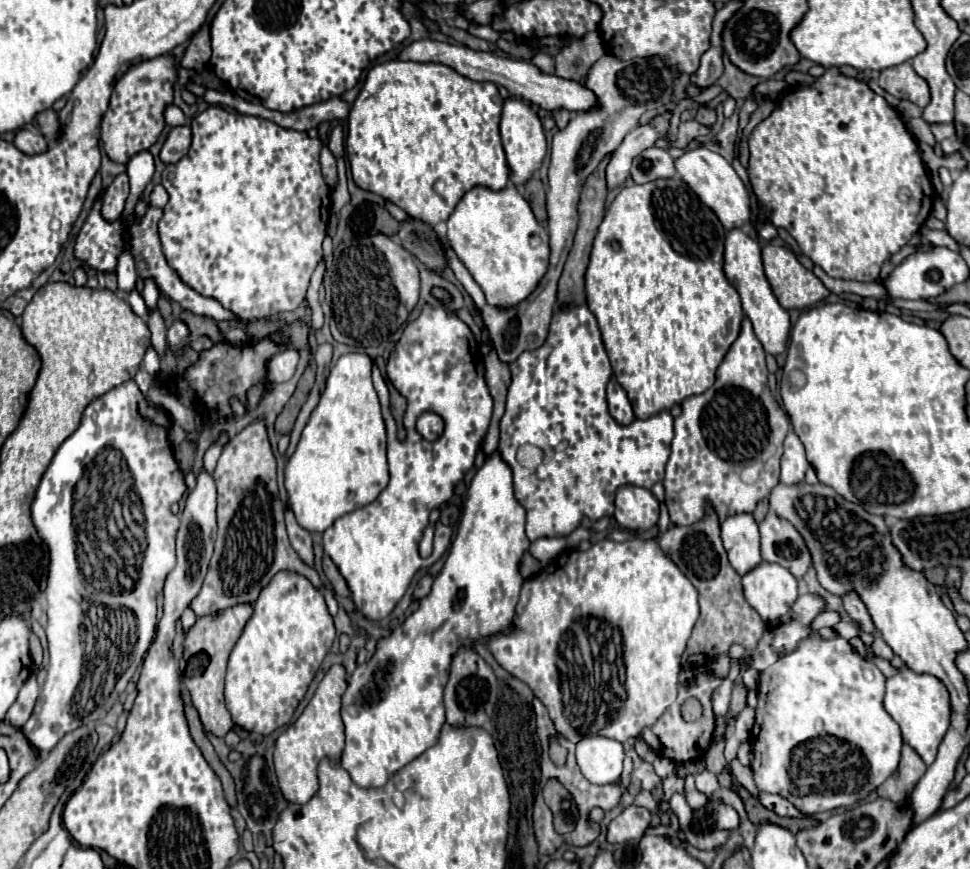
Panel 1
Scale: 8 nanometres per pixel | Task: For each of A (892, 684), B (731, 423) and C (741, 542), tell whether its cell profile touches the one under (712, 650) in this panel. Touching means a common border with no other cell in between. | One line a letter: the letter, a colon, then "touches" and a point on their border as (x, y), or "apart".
A: apart
B: touches (699, 520)
C: touches (726, 552)

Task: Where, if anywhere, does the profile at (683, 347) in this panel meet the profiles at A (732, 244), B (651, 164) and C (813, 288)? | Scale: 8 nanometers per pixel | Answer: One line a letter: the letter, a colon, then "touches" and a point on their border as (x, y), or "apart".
A: touches (728, 280)
B: touches (655, 179)
C: apart

